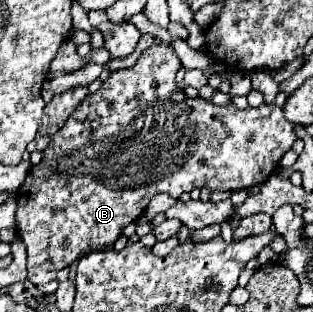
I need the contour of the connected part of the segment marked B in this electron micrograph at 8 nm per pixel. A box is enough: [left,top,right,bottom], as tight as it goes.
[16,42,296,294]

